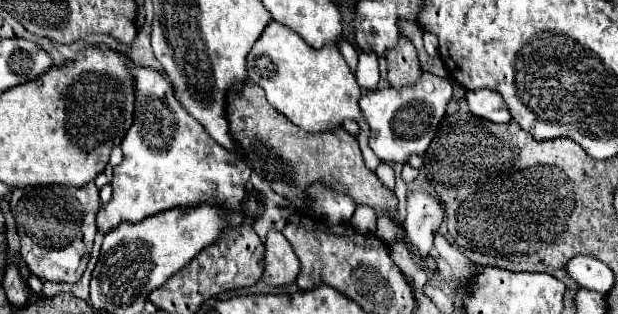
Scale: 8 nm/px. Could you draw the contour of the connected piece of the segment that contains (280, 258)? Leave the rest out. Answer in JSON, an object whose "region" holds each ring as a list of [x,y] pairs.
{"region":[[[269,231],[265,241],[265,271],[263,281],[273,287],[293,283],[299,275],[299,259],[289,241],[279,231]]]}

